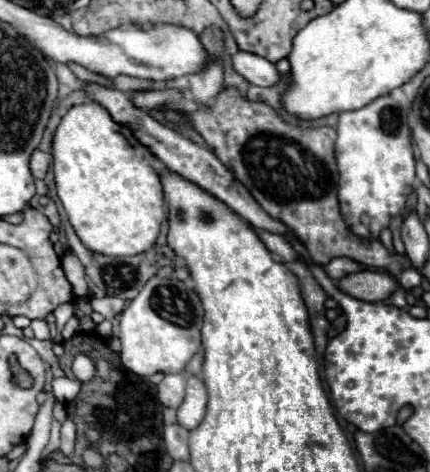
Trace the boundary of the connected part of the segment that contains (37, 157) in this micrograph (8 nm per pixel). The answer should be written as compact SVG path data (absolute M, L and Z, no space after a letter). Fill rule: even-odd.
M35 149L33 155L31 155L31 173L35 177L43 179L47 169L49 169L49 163L51 163L51 153L43 153L43 151Z

